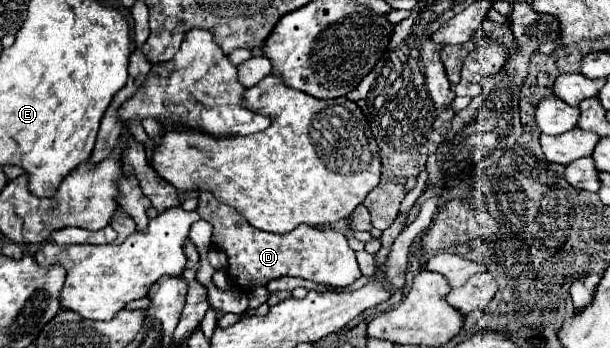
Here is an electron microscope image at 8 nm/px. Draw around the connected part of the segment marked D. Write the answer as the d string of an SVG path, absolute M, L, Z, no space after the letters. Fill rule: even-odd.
M201 191L197 213L213 225L213 245L223 249L229 261L227 273L231 283L243 291L265 287L271 279L279 277L301 277L315 283L331 287L349 287L355 279L361 277L355 251L347 245L343 233L333 229L319 229L309 225L299 225L289 233L277 235L251 227L233 207L217 201L209 191Z

